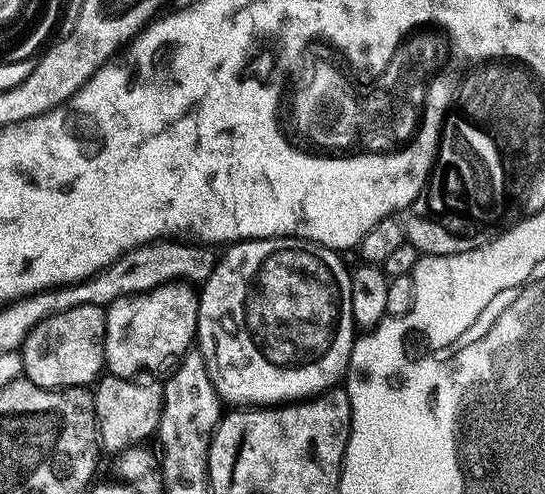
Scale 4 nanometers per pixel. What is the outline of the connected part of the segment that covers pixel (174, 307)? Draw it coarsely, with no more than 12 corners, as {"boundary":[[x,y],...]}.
{"boundary":[[165,283],[106,305],[110,375],[166,373],[192,347],[199,292]]}

